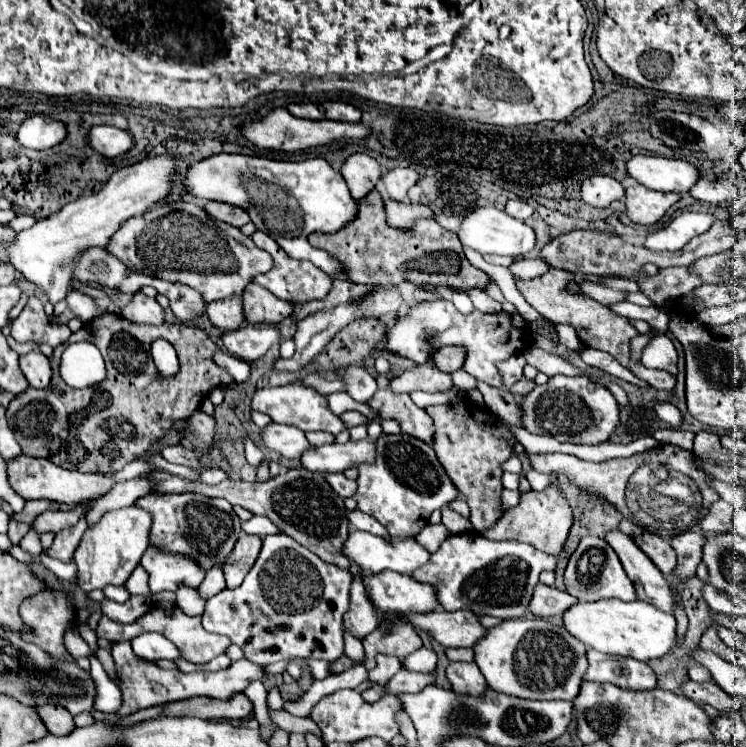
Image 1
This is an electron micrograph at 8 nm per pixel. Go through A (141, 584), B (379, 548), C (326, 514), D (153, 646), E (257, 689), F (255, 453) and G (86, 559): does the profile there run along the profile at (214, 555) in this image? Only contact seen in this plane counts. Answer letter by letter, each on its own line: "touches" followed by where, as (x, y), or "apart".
A: apart
B: apart
C: touches (199, 494)
D: apart
E: apart
F: apart
G: touches (151, 523)

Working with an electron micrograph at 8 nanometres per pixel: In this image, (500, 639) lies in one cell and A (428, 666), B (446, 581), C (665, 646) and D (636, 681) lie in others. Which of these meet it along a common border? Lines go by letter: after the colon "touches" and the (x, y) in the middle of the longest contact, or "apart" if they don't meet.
A: apart
B: touches (513, 618)
C: touches (573, 635)
D: touches (588, 664)

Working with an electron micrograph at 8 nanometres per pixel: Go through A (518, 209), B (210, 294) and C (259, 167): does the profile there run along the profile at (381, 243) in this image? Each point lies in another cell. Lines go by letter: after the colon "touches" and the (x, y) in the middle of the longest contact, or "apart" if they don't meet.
A: apart
B: apart
C: touches (332, 233)

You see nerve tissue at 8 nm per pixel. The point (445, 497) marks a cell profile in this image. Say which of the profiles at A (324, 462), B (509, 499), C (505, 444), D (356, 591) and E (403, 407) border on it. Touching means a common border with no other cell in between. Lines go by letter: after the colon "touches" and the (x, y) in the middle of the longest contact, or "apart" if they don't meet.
A: touches (373, 456)
B: apart
C: touches (445, 470)
D: apart
E: touches (416, 438)

